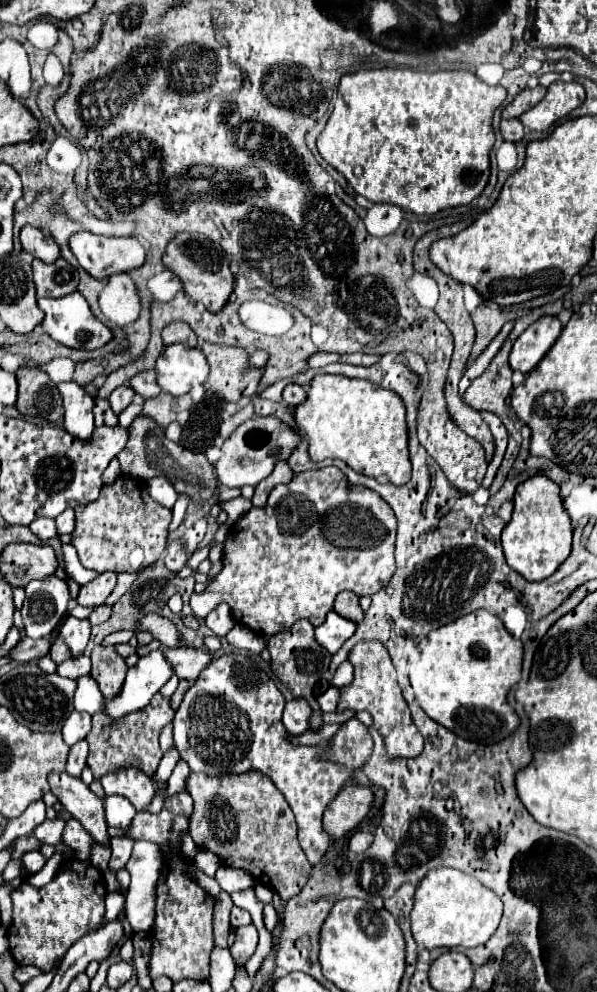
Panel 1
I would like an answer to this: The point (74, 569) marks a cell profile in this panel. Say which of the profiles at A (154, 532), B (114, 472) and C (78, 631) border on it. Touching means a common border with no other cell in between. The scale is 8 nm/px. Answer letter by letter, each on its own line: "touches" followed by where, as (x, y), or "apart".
A: touches (81, 563)
B: apart
C: apart

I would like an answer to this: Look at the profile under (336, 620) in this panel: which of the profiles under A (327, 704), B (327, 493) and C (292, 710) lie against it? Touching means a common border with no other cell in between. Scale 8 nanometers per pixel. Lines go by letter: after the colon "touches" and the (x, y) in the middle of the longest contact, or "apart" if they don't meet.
A: apart
B: touches (325, 618)
C: apart

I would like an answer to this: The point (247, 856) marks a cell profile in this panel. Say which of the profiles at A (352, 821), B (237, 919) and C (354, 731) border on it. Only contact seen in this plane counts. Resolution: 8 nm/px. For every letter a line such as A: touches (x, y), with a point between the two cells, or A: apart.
A: apart
B: apart
C: touches (278, 789)

